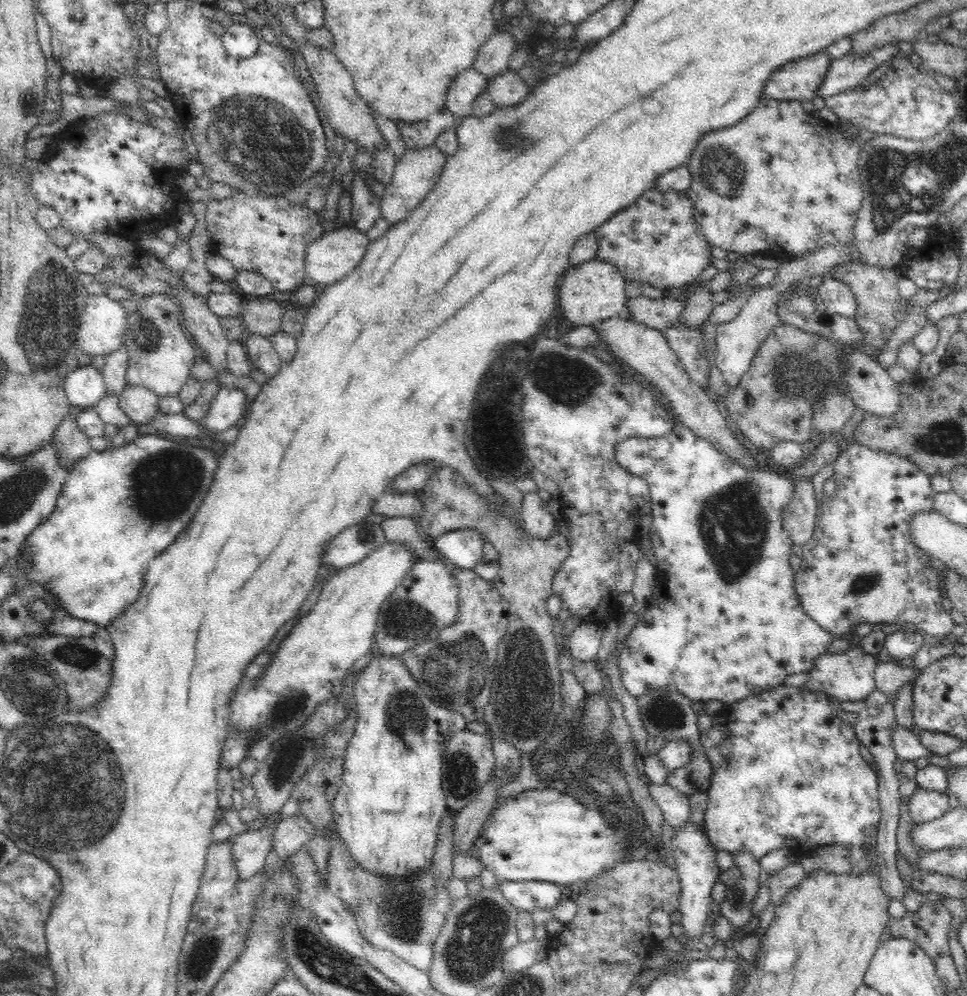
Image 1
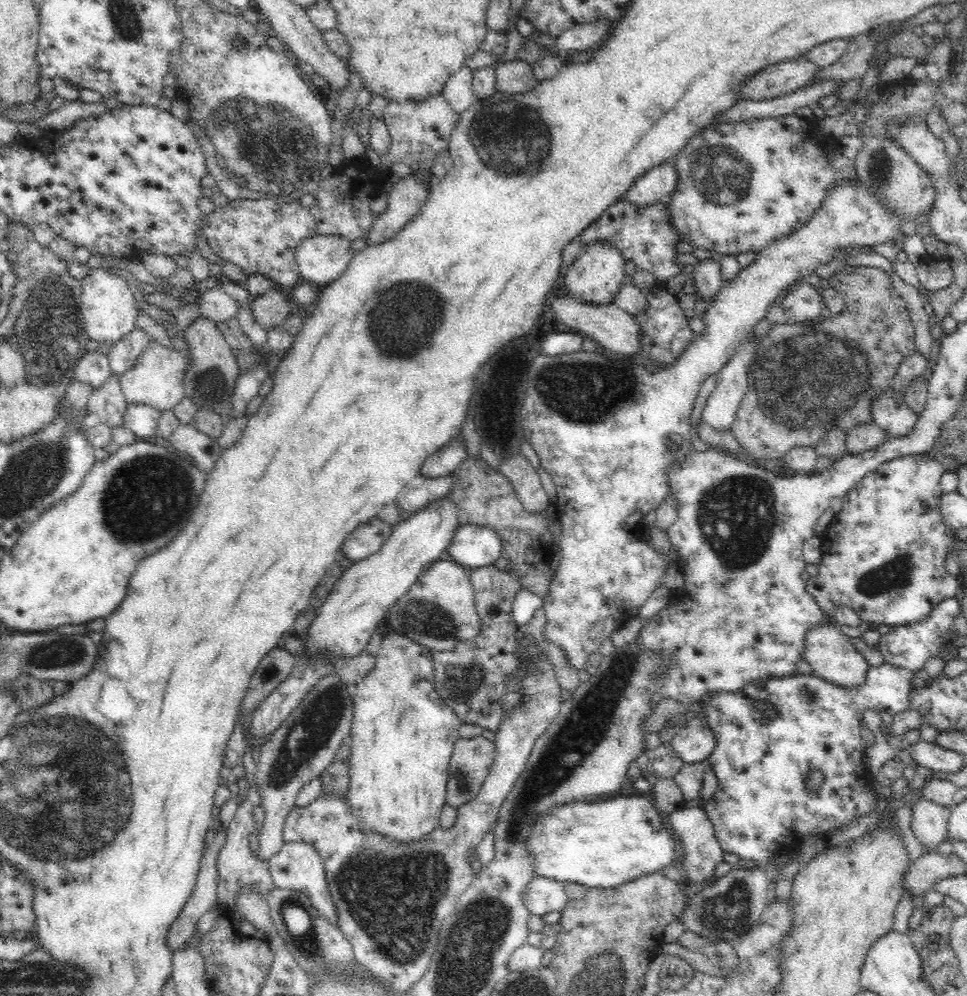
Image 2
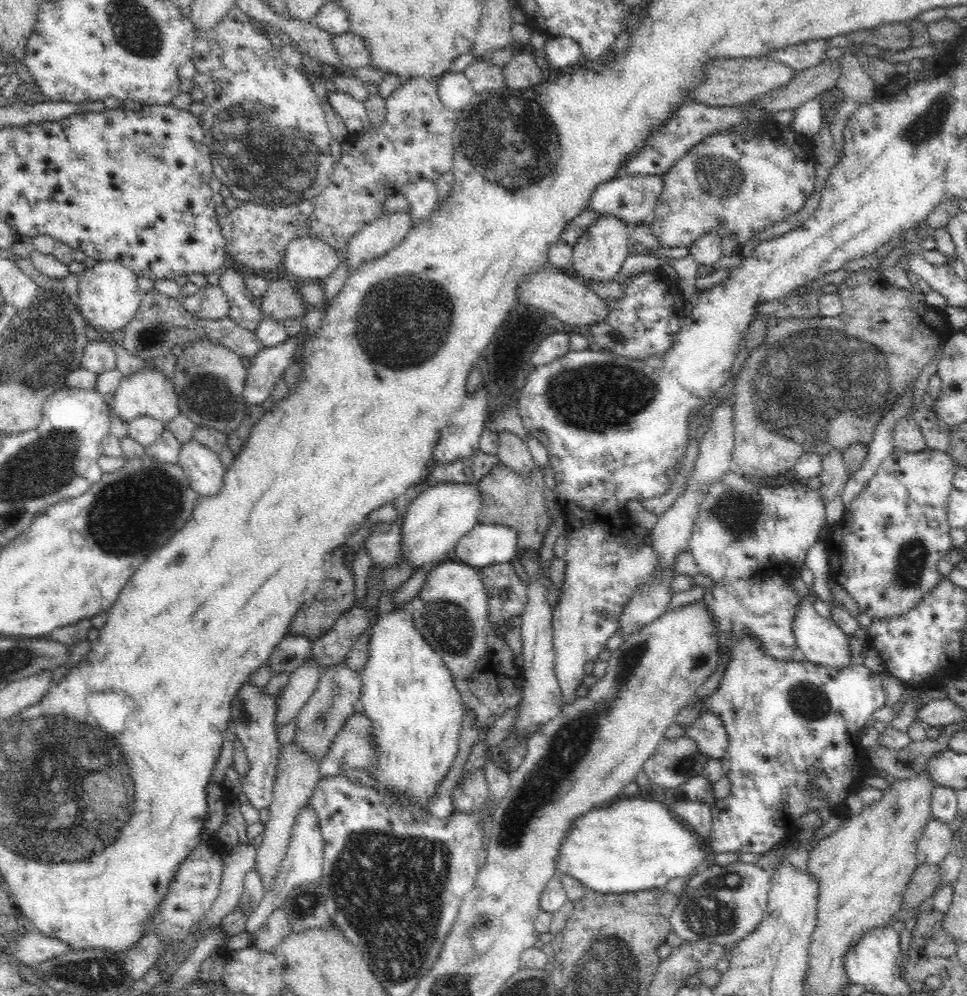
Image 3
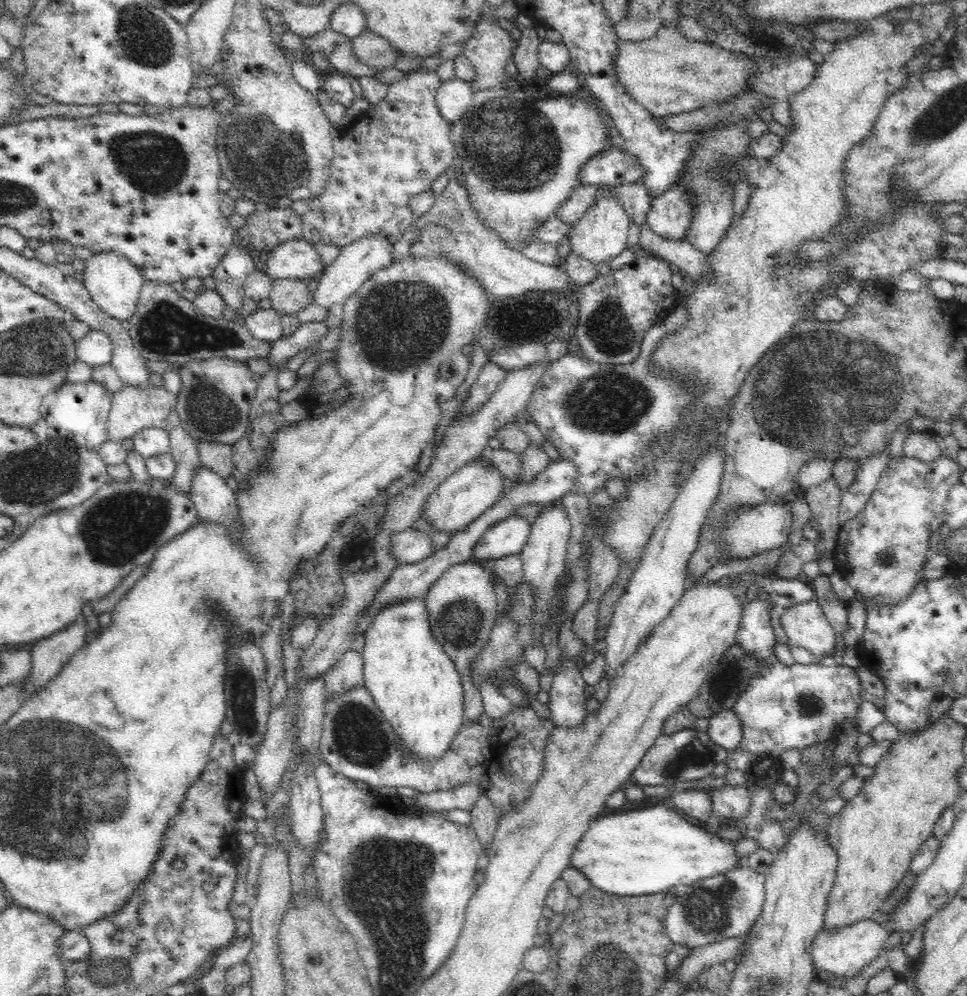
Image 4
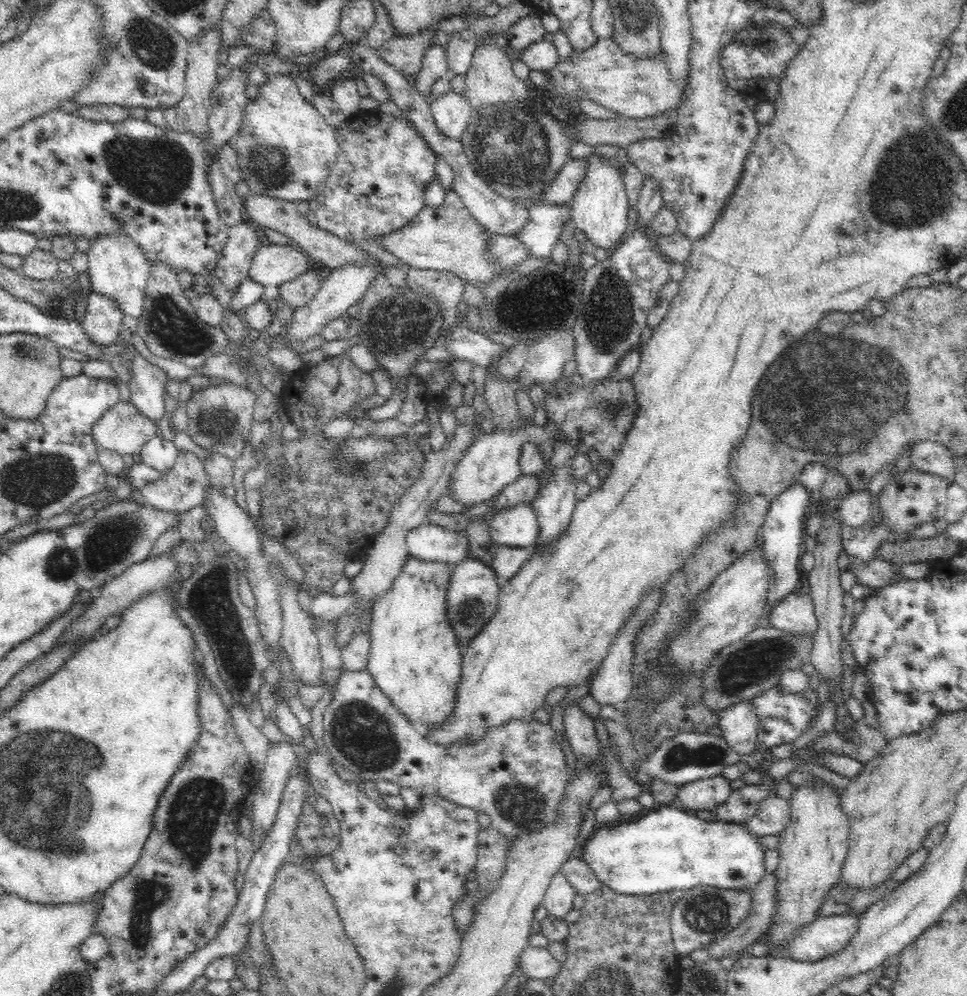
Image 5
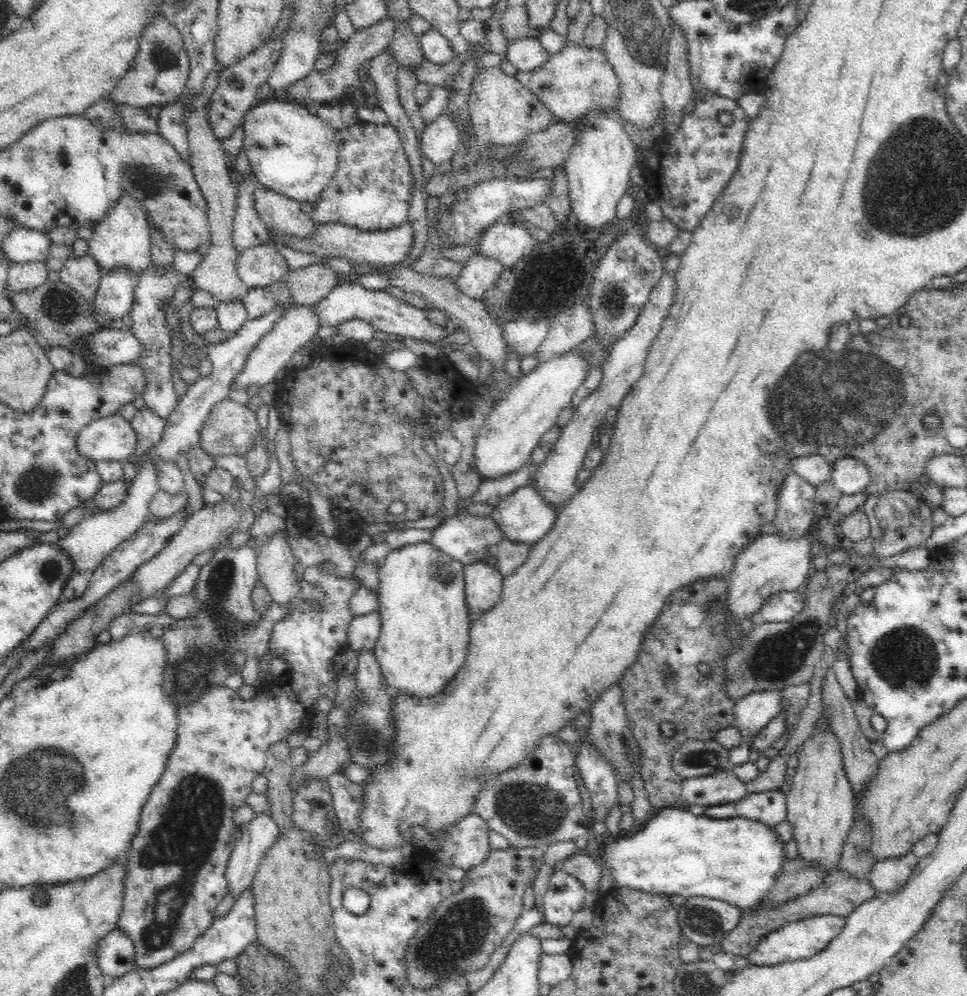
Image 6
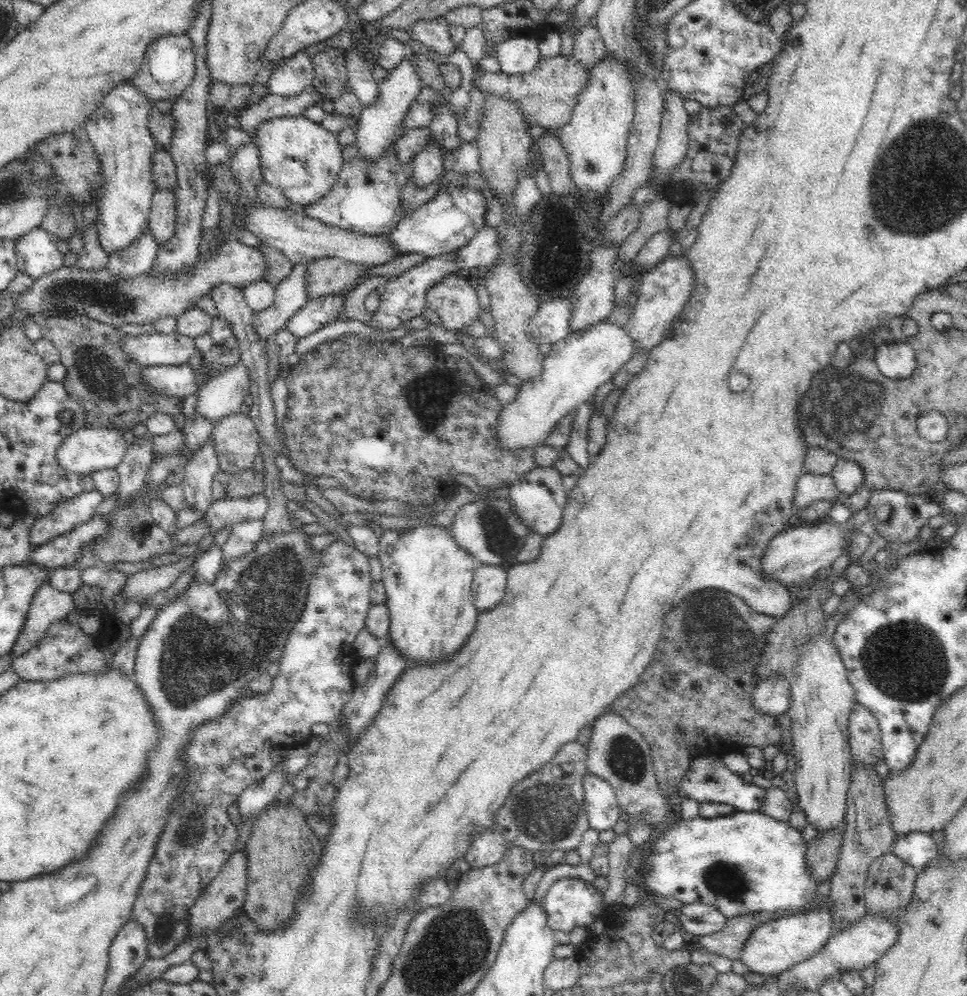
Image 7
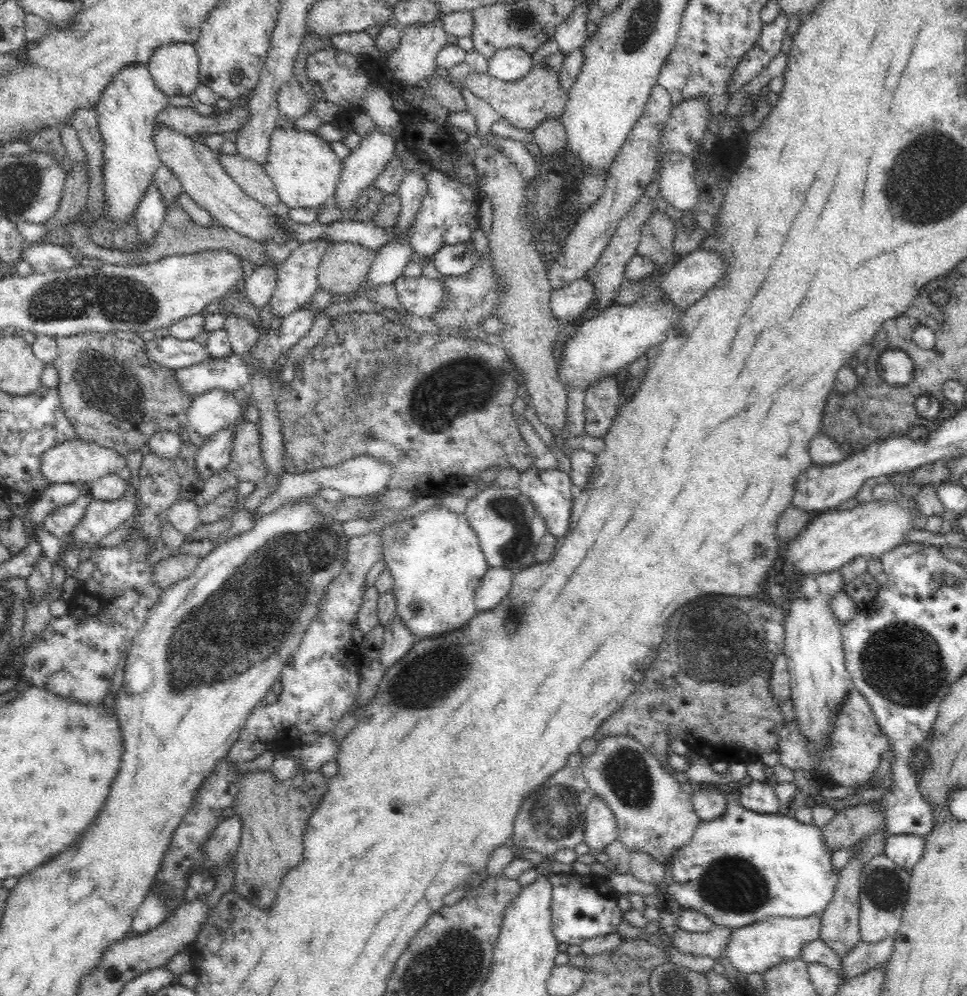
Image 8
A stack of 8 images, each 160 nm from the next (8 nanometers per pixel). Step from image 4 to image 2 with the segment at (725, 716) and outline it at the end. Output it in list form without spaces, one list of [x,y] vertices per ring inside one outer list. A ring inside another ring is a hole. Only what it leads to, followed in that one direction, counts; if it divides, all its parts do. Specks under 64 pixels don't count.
[[[700,715],[690,718],[679,731],[673,735],[671,745],[674,752],[685,762],[692,765],[706,760],[715,749],[716,737],[707,719]]]

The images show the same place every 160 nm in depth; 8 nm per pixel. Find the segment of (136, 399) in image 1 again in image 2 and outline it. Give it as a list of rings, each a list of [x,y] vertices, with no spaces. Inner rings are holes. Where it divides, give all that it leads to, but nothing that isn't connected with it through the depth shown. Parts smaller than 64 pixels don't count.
[[[127,404],[123,425],[132,430],[140,441],[154,436],[160,411],[154,407],[144,404]]]

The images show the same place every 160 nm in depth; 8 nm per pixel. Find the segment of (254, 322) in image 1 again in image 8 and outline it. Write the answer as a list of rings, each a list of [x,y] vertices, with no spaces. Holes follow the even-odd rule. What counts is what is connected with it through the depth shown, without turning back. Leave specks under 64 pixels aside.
[[[356,242],[330,245],[318,267],[318,288],[330,294],[356,291],[366,280],[376,252]]]

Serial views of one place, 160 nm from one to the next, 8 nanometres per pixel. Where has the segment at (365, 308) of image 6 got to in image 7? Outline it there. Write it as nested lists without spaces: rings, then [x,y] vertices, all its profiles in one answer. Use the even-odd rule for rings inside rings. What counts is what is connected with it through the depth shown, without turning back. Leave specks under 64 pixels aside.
[[[338,293],[335,295],[321,296],[317,299],[308,299],[308,302],[292,314],[292,318],[287,323],[285,327],[292,334],[292,336],[296,336],[296,338],[304,338],[304,336],[308,336],[312,334],[312,332],[316,332],[325,328],[329,323],[334,322],[334,320],[341,319],[342,310],[344,309],[344,300],[346,293]]]

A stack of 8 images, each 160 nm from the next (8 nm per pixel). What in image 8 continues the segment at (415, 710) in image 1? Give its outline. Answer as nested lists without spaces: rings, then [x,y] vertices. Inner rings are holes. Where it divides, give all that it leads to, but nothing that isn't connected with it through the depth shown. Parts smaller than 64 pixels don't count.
[[[435,503],[418,516],[395,521],[381,532],[385,566],[393,576],[397,615],[409,631],[414,633],[416,639],[430,638],[442,632],[456,630],[477,613],[474,601],[475,589],[482,582],[482,577],[490,565],[480,547],[480,539],[476,532],[472,531],[465,513],[456,513],[443,504]]]

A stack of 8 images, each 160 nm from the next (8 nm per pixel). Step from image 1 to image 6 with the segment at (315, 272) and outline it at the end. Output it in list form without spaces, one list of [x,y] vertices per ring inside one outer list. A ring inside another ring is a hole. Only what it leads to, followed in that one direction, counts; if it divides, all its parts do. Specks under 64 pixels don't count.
[[[265,244],[237,252],[236,268],[241,281],[248,287],[269,287],[289,272],[282,255]]]

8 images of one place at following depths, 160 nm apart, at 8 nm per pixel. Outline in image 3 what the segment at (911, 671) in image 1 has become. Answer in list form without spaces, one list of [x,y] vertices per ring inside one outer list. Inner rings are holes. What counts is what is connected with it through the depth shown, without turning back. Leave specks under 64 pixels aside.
[[[744,632],[738,636],[738,640],[733,646],[732,659],[726,668],[726,674],[724,674],[724,680],[719,682],[719,687],[711,694],[707,696],[707,699],[703,699],[705,702],[705,708],[708,711],[713,712],[719,716],[719,719],[724,724],[724,728],[728,733],[729,745],[725,750],[724,756],[722,756],[722,766],[725,775],[730,778],[732,782],[730,793],[724,798],[724,800],[717,800],[716,804],[712,807],[713,824],[710,830],[710,842],[712,850],[720,854],[721,852],[753,852],[754,854],[766,854],[770,852],[774,846],[783,842],[786,839],[786,828],[792,826],[794,820],[798,816],[808,812],[808,810],[818,811],[822,806],[827,806],[827,802],[823,802],[815,794],[818,790],[825,790],[827,792],[828,807],[834,813],[841,813],[841,809],[844,808],[844,802],[847,796],[850,796],[855,789],[859,787],[859,784],[869,774],[869,770],[873,766],[872,755],[866,748],[862,746],[860,741],[860,734],[866,727],[868,720],[871,719],[871,714],[874,710],[885,706],[886,696],[884,690],[882,690],[882,680],[877,672],[873,672],[870,668],[866,668],[863,665],[849,665],[840,669],[830,669],[829,667],[818,665],[809,661],[805,661],[803,664],[794,661],[793,659],[788,661],[775,660],[774,657],[766,655],[764,647],[759,640],[755,639],[753,634]]]

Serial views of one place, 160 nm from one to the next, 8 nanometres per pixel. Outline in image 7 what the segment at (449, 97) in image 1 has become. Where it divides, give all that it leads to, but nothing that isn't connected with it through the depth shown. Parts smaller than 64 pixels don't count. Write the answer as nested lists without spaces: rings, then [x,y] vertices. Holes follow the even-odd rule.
[[[434,140],[428,143],[414,158],[412,172],[408,173],[408,180],[417,188],[428,188],[430,184],[438,182],[442,176],[442,145]]]

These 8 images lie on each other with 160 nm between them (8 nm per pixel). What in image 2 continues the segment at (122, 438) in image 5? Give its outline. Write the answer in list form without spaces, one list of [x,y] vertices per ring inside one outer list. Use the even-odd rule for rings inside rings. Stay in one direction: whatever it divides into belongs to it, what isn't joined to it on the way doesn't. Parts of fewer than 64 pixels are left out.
[[[152,340],[137,358],[136,364],[119,375],[126,404],[144,404],[154,407],[160,414],[170,411],[184,398],[186,359],[180,350],[168,349]]]

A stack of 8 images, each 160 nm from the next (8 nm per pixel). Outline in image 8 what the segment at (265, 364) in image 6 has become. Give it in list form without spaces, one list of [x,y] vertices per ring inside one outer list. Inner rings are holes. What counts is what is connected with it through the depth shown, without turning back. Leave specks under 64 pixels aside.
[[[210,389],[195,395],[187,410],[187,419],[190,430],[197,432],[205,441],[234,424],[238,414],[240,404],[231,392]]]

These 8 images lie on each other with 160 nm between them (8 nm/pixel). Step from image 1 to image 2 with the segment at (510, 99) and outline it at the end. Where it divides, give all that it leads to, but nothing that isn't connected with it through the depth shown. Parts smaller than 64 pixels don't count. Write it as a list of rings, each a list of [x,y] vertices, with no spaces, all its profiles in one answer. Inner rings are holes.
[[[518,58],[496,67],[496,91],[508,94],[523,94],[529,92],[539,84],[534,77],[532,63]]]

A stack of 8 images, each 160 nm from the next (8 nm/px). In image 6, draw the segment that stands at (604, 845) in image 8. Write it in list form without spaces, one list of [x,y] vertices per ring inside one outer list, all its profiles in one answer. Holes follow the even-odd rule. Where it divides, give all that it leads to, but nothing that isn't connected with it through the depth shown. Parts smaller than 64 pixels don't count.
[[[583,743],[578,746],[575,766],[592,801],[590,820],[601,823],[619,803],[615,770],[592,745]]]

